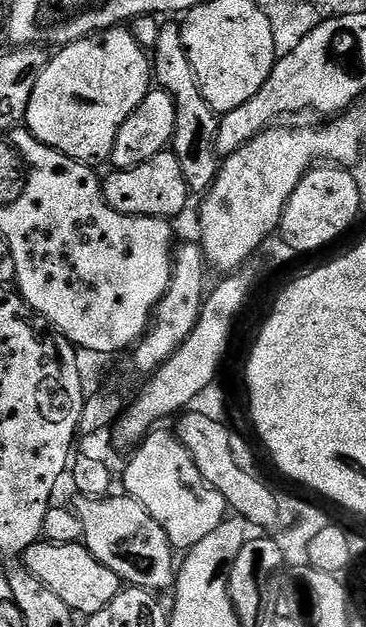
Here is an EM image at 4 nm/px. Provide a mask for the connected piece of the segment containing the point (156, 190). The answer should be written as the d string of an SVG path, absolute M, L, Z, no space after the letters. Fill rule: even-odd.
M172 151L155 155L155 159L139 163L139 167L118 169L110 174L109 178L106 176L102 180L101 190L108 205L123 215L174 219L191 200L189 188L183 179L183 167L179 167L179 159L175 159Z

